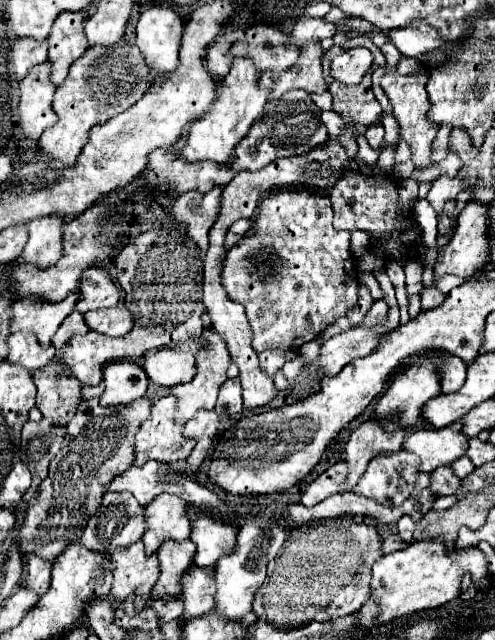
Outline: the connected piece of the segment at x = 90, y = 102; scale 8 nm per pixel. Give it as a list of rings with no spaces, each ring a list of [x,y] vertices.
[[[117,42],[113,46],[93,46],[79,60],[73,62],[65,82],[57,88],[53,98],[53,110],[59,116],[57,124],[47,128],[39,140],[41,152],[51,160],[59,160],[65,166],[75,166],[81,148],[87,142],[87,134],[93,126],[99,126],[115,114],[133,106],[147,90],[147,66],[137,46]]]

